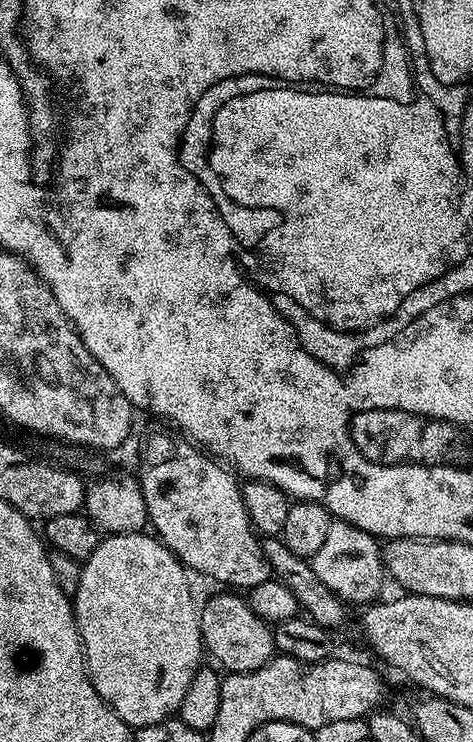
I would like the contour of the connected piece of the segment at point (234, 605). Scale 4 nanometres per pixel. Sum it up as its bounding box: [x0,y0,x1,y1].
[199,590,274,673]

